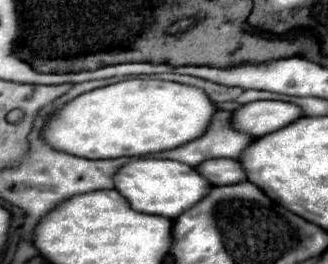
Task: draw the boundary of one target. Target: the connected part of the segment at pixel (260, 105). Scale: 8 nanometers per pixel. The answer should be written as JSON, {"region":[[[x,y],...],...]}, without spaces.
{"region":[[[254,101],[234,111],[232,125],[238,131],[250,133],[254,137],[262,137],[290,125],[292,121],[298,121],[300,117],[304,117],[302,109],[298,109],[298,105],[294,103]]]}

